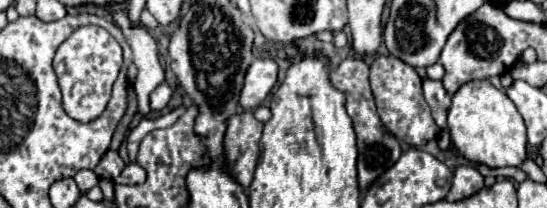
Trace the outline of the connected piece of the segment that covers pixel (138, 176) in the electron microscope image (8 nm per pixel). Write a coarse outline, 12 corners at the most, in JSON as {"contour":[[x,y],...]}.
{"contour":[[128,163],[114,179],[136,185],[146,181],[146,171],[138,163]]}

